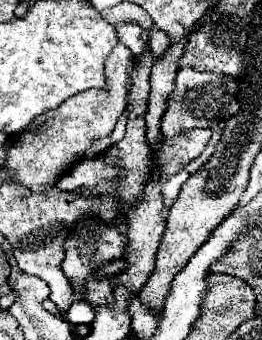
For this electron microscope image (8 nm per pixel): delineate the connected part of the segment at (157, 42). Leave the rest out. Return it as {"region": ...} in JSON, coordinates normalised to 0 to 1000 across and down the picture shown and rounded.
{"region":[[[580,82],[580,124],[573,124],[573,153],[588,165],[588,176],[603,176],[634,147],[641,147],[649,124],[641,112],[626,112],[626,100],[611,100],[611,88]]]}

